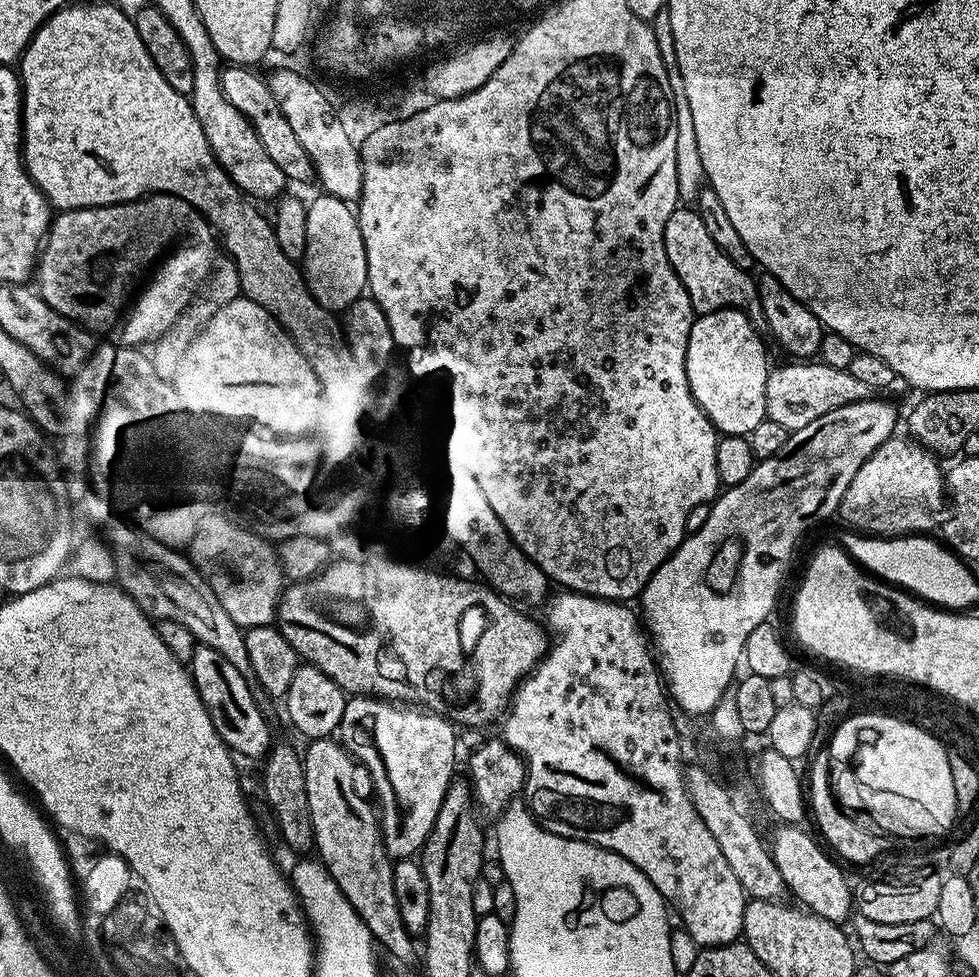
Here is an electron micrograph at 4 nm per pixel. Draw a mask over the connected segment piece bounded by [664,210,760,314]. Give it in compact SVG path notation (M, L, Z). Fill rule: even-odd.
M677 210L670 214L670 222L666 222L666 258L670 258L670 266L678 274L682 286L692 303L693 313L717 312L723 308L739 308L752 310L760 305L758 284L751 280L749 269L740 268L718 246L714 246L714 238L710 238L706 225L700 220L700 213L695 210Z

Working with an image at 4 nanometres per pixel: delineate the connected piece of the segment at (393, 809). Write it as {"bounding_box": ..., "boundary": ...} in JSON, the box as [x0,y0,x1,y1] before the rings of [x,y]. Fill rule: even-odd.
{"bounding_box":[339,695,455,860],"boundary":[[[353,695],[342,714],[339,743],[359,761],[363,771],[365,768],[372,775],[380,831],[384,834],[389,856],[396,860],[415,857],[432,833],[448,785],[454,780],[455,731],[452,721],[444,716],[429,714],[412,706],[397,706],[370,696]]]}

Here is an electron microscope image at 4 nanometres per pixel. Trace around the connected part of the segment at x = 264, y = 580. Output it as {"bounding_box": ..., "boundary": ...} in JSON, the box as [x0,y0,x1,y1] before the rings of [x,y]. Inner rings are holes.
{"bounding_box":[190,515,286,630],"boundary":[[[209,515],[204,525],[198,530],[190,545],[190,559],[196,565],[197,571],[209,584],[218,603],[241,630],[249,628],[267,628],[277,619],[280,607],[280,597],[284,594],[286,577],[280,564],[277,549],[272,548],[271,539],[263,540],[255,527],[247,528],[228,516]]]}

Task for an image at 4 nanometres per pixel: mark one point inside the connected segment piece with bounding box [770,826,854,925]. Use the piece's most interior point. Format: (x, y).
(808, 872)

